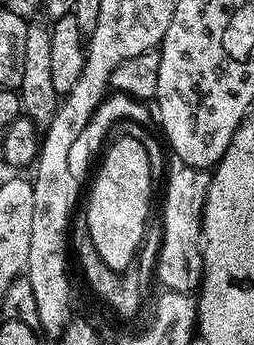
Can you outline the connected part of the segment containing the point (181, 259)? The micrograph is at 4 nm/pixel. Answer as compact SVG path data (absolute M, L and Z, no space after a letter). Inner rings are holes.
M177 167L165 185L165 214L161 217L160 249L155 262L155 278L162 290L192 294L201 283L201 216L209 193L208 169Z

